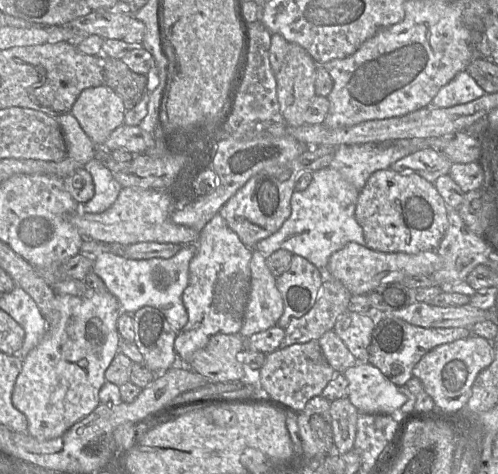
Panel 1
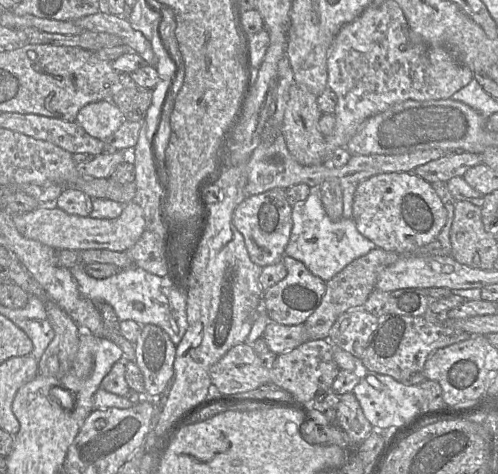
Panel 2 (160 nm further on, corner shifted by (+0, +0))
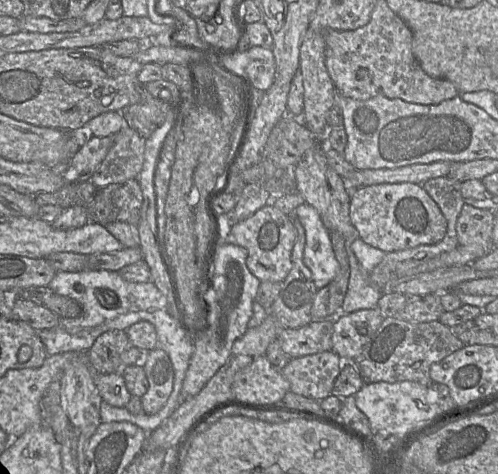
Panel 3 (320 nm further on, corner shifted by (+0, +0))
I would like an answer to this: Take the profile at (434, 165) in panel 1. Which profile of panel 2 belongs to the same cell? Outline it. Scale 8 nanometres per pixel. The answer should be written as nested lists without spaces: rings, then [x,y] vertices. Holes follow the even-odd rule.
[[[455,152],[418,166],[413,173],[429,183],[447,182],[453,177],[462,177],[467,170],[481,164],[481,154]]]

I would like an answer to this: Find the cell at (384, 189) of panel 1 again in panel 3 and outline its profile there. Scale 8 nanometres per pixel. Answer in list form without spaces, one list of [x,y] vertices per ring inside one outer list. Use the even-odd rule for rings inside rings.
[[[384,183],[364,186],[351,192],[349,216],[359,237],[385,253],[440,242],[447,220],[438,204],[420,184]]]

